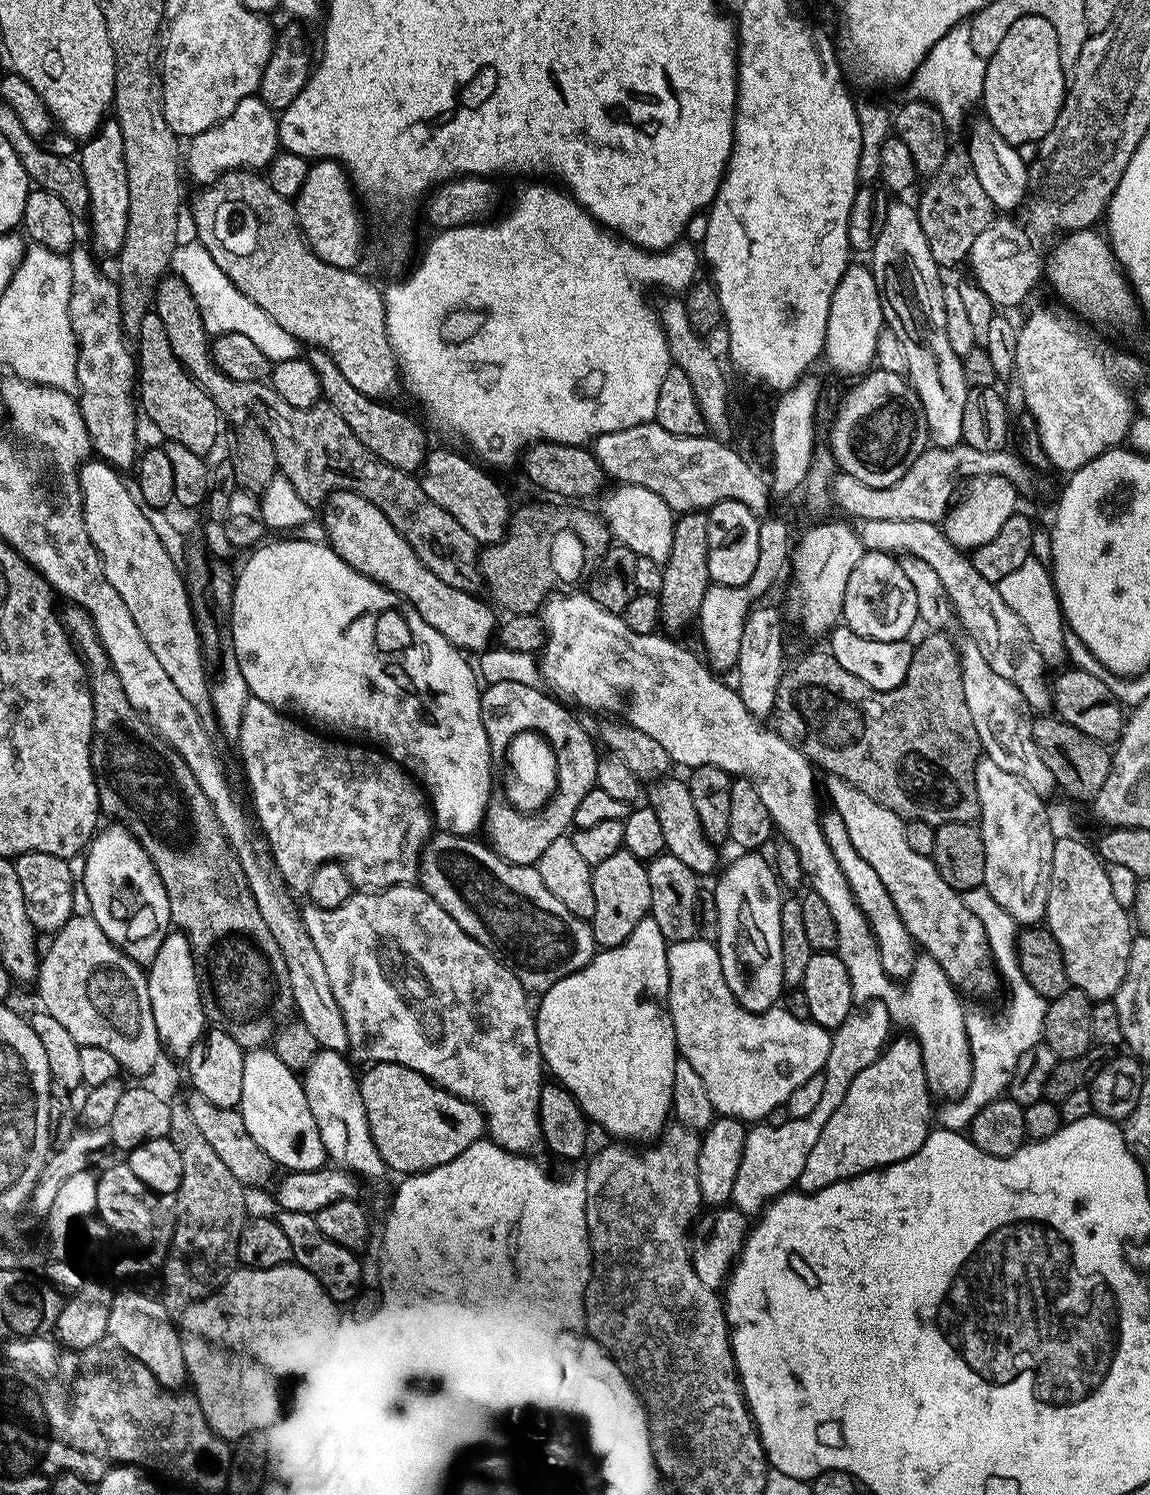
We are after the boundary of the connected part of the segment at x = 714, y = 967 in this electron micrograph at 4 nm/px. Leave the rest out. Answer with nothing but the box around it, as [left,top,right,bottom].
[668,939,832,1122]

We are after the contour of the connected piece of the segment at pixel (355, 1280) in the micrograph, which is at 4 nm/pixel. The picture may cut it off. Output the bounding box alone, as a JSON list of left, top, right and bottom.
[278,1210,364,1302]

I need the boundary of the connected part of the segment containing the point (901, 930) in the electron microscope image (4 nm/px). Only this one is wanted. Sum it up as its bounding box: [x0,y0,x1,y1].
[820,810,918,982]

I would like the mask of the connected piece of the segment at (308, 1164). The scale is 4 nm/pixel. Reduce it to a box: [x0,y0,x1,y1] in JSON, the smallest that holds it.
[238,1046,328,1172]

